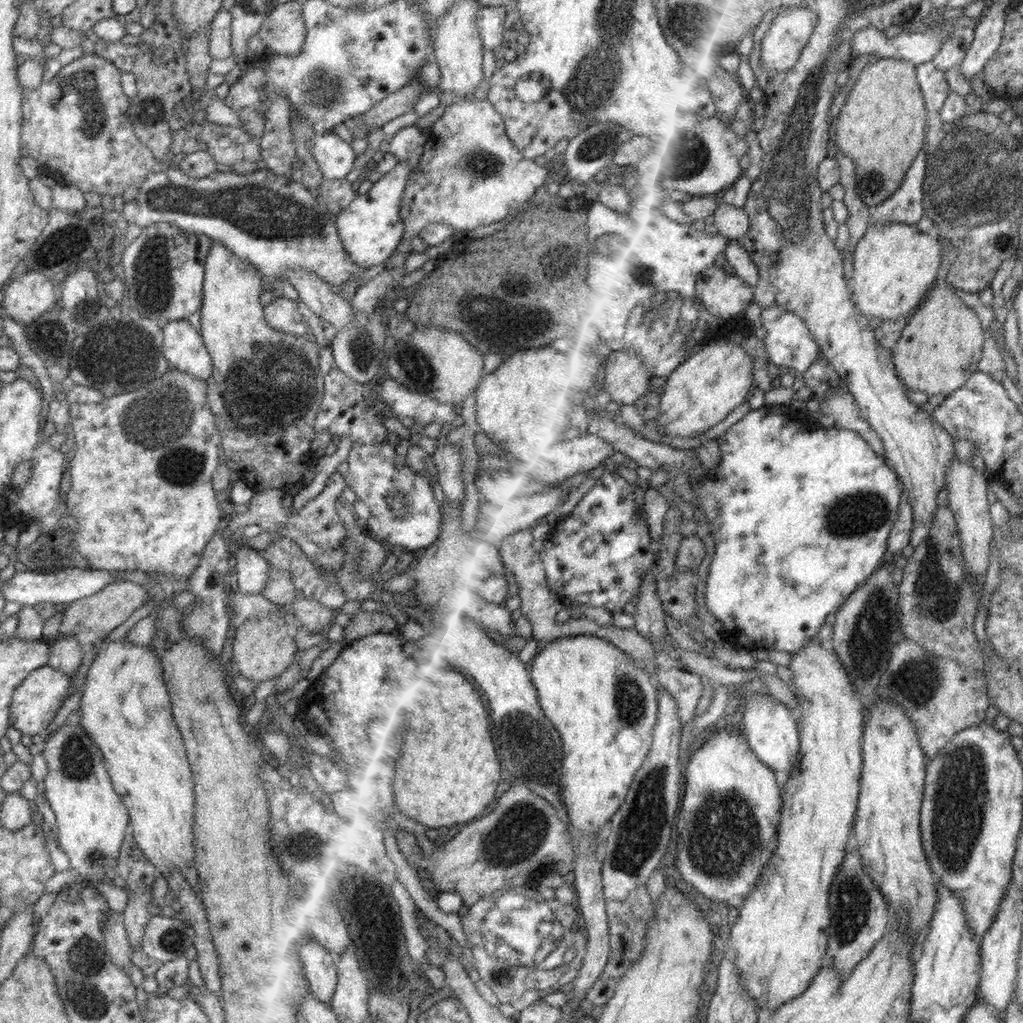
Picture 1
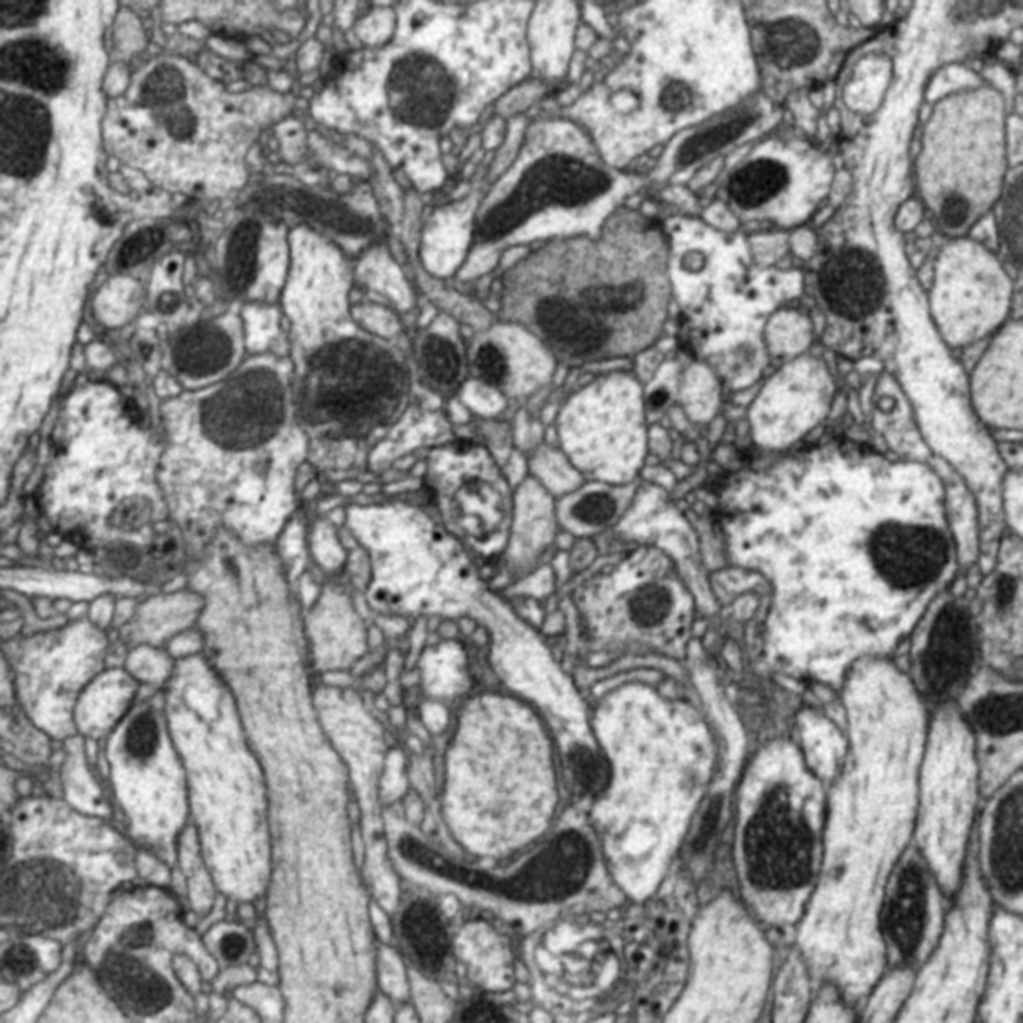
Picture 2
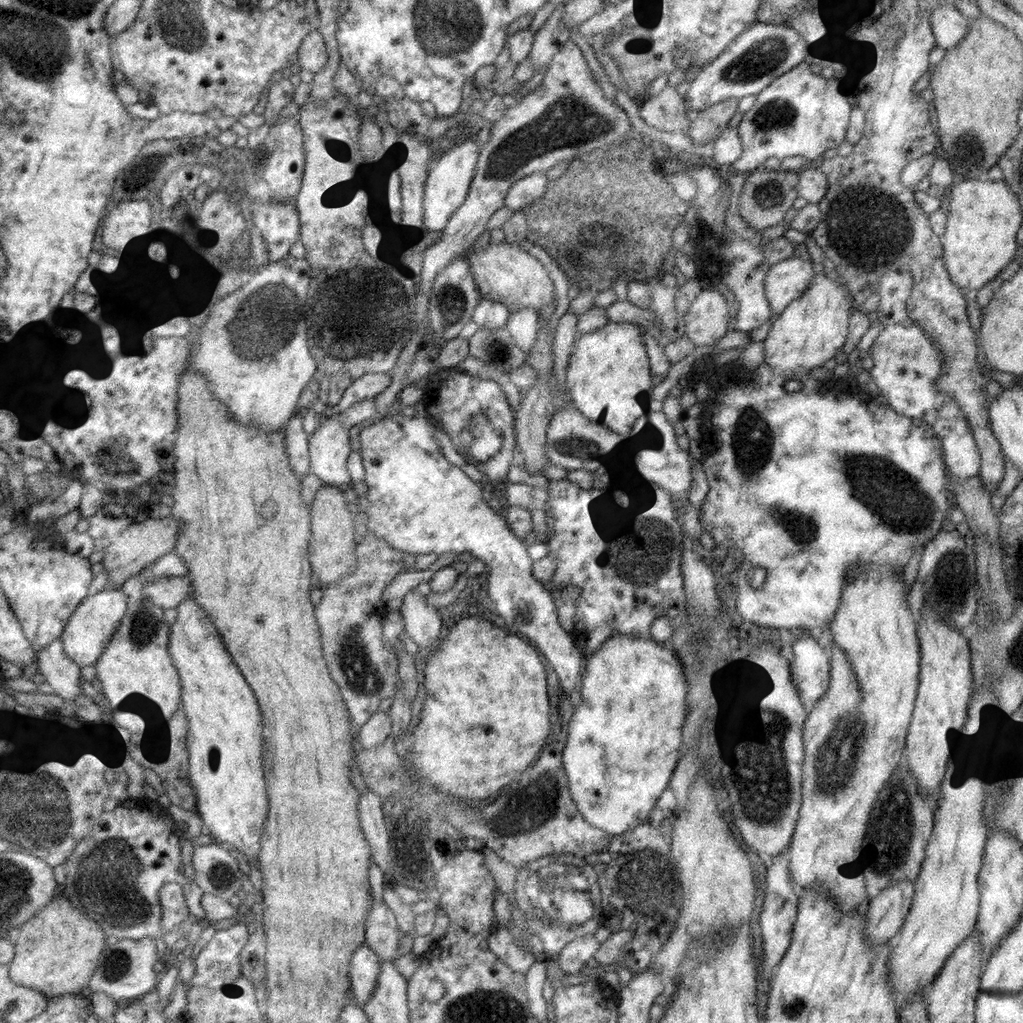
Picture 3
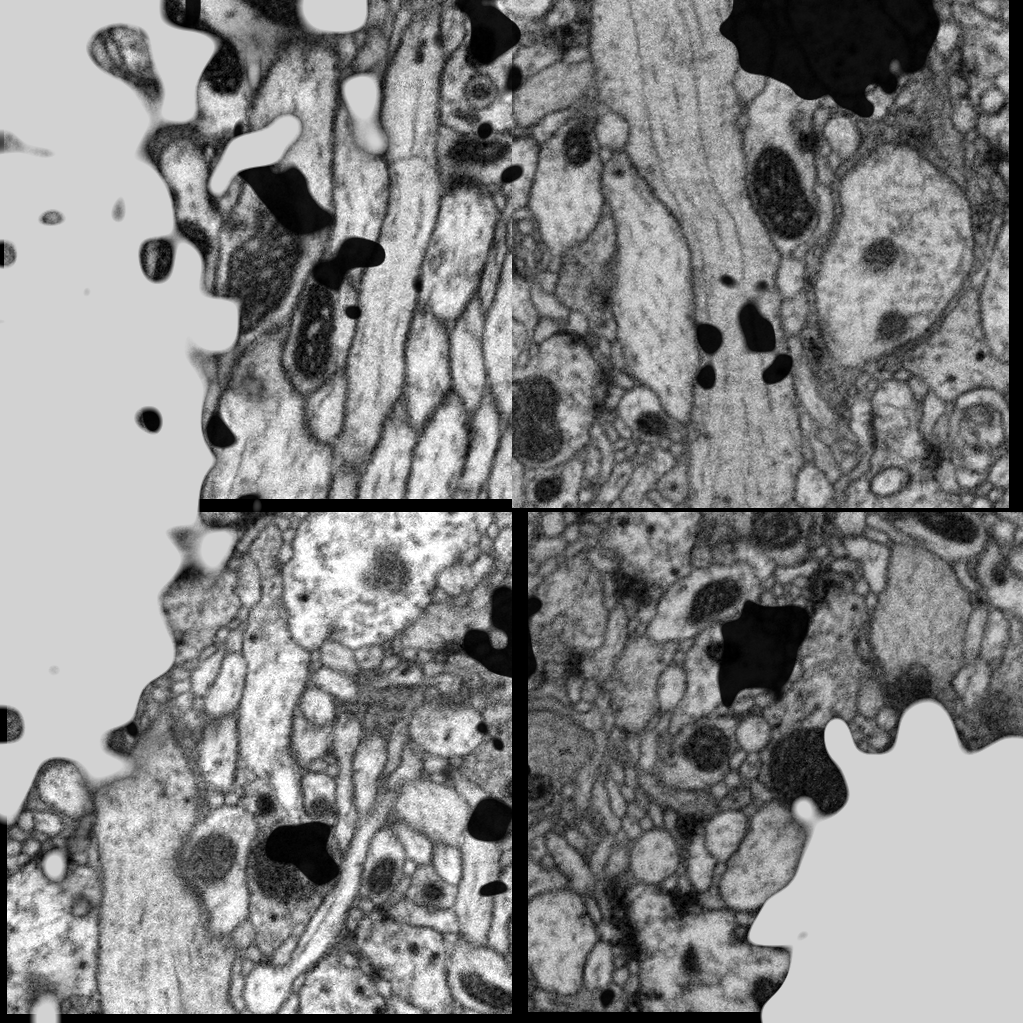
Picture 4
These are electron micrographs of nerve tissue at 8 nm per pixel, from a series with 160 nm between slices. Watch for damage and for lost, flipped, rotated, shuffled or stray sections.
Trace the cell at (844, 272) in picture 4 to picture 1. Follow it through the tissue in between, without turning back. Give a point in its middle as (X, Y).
(447, 775)

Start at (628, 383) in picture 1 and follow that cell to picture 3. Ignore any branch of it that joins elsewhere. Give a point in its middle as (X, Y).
(706, 321)

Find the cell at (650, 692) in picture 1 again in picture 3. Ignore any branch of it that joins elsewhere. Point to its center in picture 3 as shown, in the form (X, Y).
(622, 742)

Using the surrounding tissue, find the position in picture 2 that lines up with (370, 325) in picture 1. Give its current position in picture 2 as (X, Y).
(455, 332)

